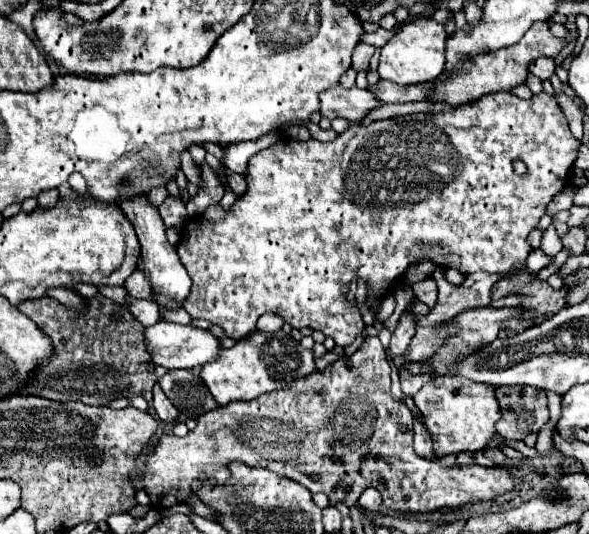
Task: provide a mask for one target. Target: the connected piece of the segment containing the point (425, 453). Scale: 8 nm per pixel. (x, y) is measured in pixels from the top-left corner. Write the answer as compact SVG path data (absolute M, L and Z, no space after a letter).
M415 420L415 438L413 438L413 448L415 452L421 456L421 458L427 458L427 460L437 460L435 452L433 452L433 446L431 446L431 436L427 434L427 430Z

